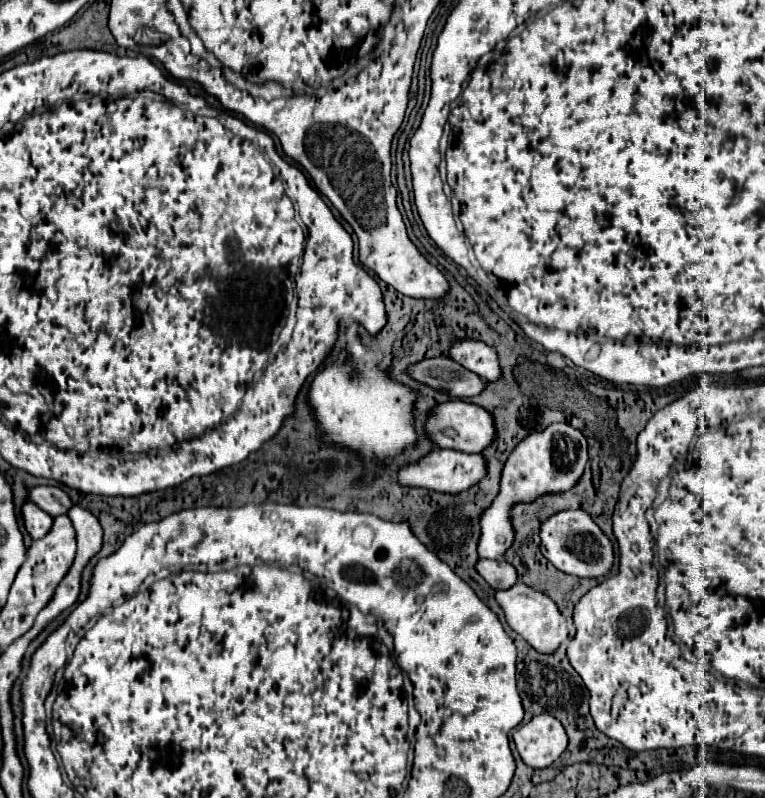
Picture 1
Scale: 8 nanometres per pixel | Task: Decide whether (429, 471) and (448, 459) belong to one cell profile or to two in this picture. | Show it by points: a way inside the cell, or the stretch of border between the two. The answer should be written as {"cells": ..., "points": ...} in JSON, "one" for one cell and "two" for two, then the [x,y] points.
{"cells":"one","points":[[439,469]]}

